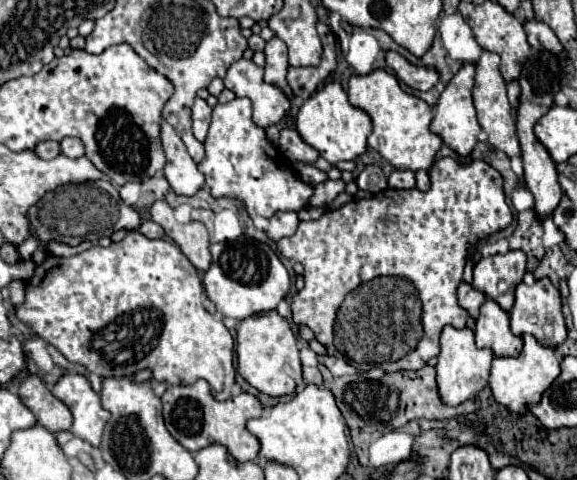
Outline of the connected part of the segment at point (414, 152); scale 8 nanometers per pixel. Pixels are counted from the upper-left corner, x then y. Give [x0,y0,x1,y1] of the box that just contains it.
[348,71,442,171]

